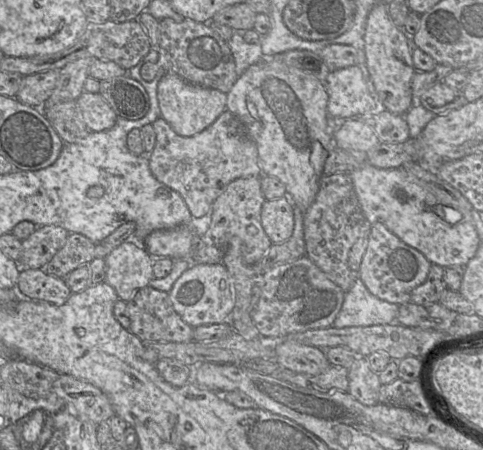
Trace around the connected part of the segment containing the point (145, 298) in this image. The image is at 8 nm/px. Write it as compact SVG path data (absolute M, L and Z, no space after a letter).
M149 285L141 288L127 302L127 313L130 319L129 331L143 343L151 342L191 342L193 328L184 322L174 310L167 292L157 290Z

